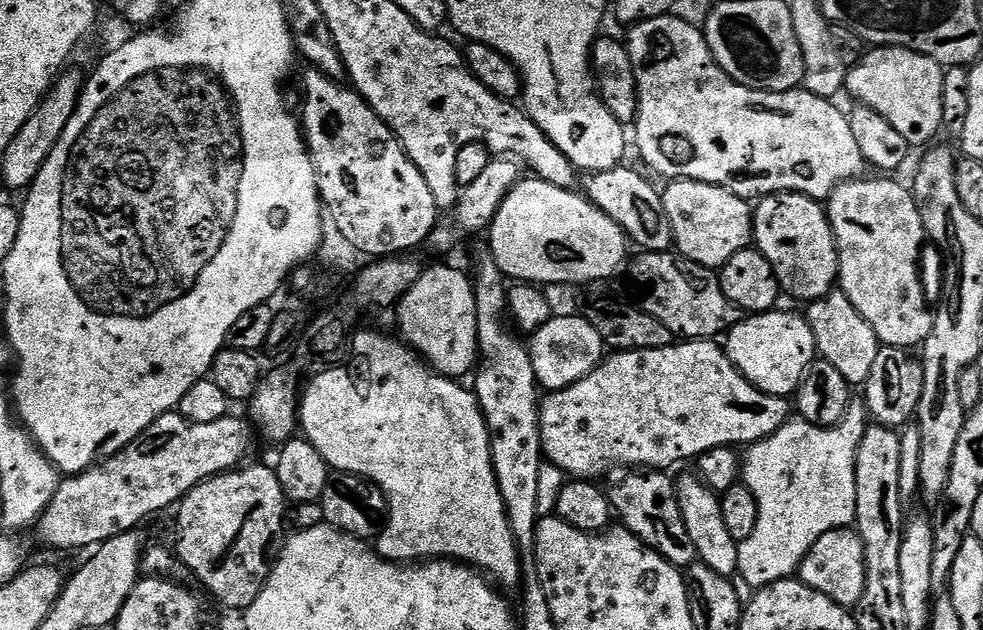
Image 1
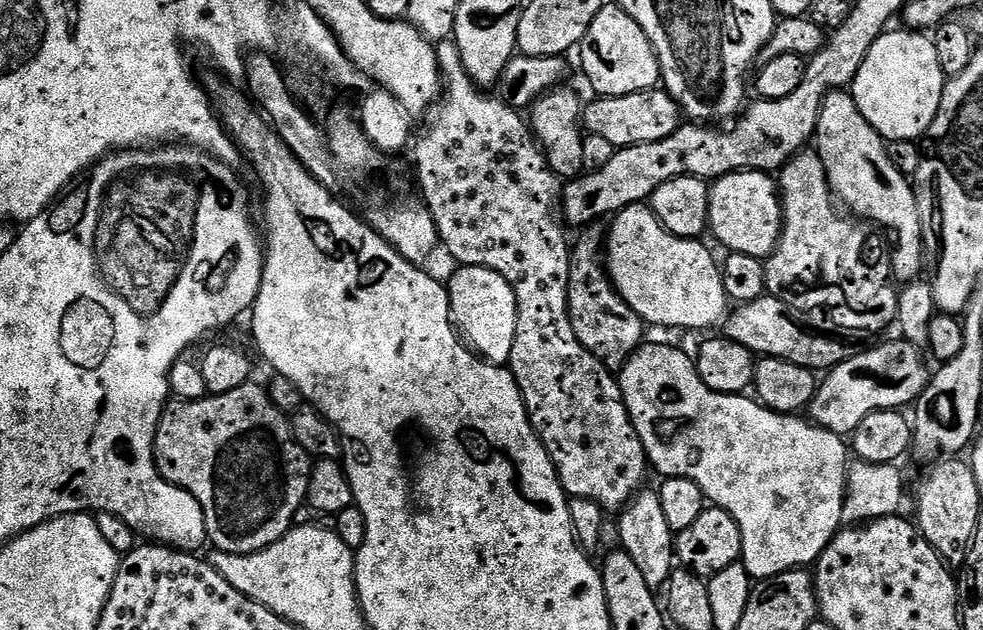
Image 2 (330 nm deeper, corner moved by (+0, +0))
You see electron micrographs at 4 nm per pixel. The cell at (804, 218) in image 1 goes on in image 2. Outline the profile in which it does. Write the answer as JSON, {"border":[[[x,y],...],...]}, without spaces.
{"border":[[[732,172],[715,181],[708,190],[708,226],[711,235],[716,235],[718,243],[728,252],[750,254],[754,258],[764,260],[772,255],[776,243],[780,241],[780,233],[784,222],[784,210],[780,199],[777,181],[767,172]]]}

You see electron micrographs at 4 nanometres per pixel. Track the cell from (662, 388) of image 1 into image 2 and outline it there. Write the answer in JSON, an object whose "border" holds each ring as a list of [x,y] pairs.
{"border":[[[903,338],[895,339],[877,348],[865,347],[864,351],[831,368],[819,381],[814,398],[808,403],[806,412],[811,423],[848,438],[855,433],[862,418],[878,410],[904,410],[907,404],[908,407],[915,405],[928,385],[930,368],[924,365],[925,353],[921,349]]]}

